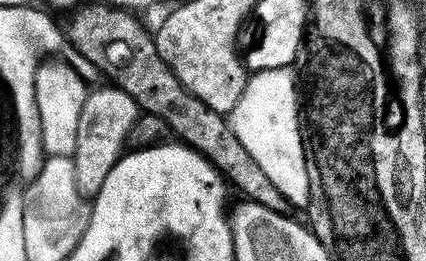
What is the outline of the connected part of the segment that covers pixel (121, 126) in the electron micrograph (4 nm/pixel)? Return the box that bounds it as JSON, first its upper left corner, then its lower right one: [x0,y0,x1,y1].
[73,86,139,198]

